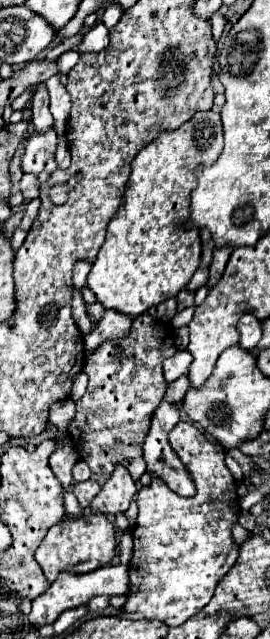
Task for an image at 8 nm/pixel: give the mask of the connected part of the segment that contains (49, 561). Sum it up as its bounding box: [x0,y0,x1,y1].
[35,514,117,582]

